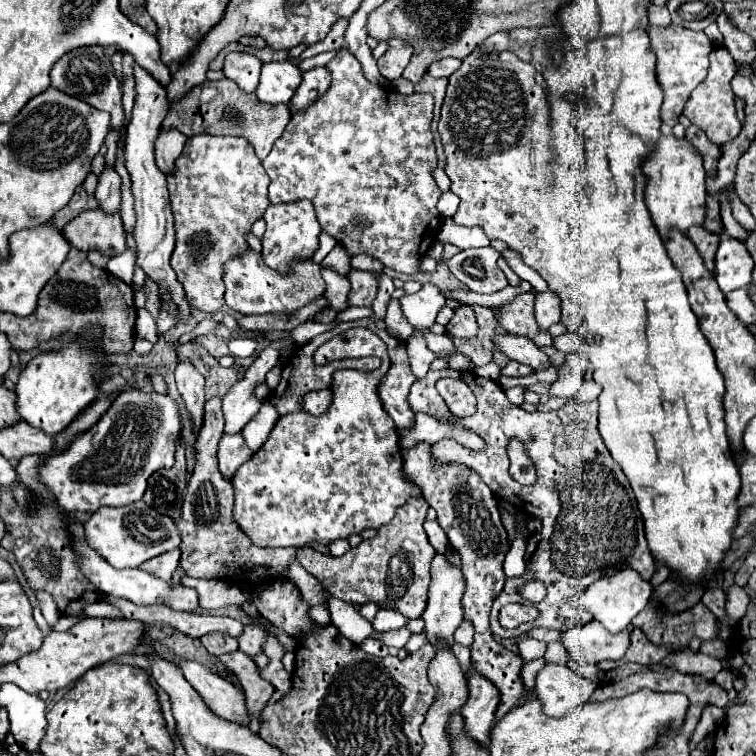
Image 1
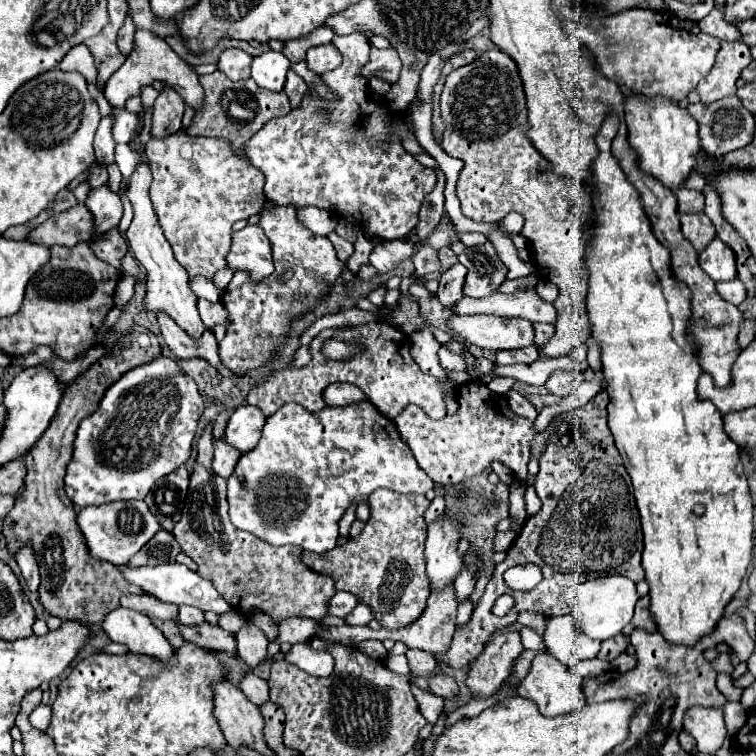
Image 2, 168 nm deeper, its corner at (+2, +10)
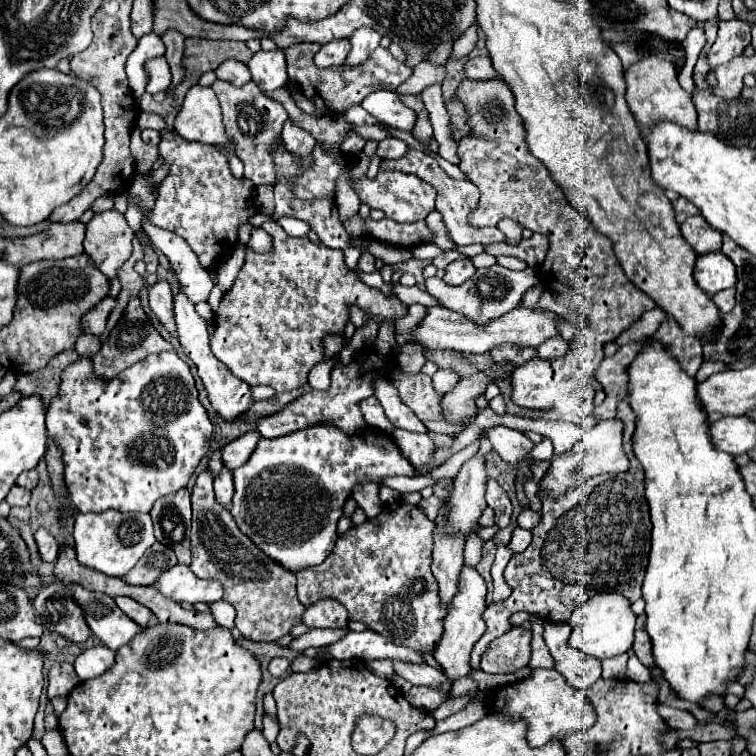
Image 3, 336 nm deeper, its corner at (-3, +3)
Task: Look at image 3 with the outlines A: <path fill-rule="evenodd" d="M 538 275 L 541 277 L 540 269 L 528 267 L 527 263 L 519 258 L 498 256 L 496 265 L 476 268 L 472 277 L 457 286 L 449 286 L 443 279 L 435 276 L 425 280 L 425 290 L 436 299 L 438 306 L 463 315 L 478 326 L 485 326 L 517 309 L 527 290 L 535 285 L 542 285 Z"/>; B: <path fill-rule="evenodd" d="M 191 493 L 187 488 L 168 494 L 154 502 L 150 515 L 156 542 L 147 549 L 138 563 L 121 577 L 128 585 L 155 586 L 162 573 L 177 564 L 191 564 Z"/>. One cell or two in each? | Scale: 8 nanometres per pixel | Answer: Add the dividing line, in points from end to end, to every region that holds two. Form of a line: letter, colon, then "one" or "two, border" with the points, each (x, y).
A: two, border (497, 264), (499, 263), (514, 270), (528, 267)
B: two, border (156, 540), (173, 552), (178, 563)

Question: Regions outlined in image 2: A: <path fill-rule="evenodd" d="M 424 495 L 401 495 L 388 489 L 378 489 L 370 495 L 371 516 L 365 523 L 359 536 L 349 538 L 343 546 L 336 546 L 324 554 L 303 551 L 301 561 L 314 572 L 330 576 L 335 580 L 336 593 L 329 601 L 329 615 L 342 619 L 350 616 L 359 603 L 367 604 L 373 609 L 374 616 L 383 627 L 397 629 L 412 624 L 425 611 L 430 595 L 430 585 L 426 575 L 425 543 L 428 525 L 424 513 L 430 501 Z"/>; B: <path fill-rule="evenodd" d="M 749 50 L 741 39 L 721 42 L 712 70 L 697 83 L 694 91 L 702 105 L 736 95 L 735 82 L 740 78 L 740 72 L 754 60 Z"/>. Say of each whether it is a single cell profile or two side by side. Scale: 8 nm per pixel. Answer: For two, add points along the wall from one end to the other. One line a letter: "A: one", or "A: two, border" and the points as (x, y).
A: two, border (336, 591), (350, 591), (360, 602)
B: one

